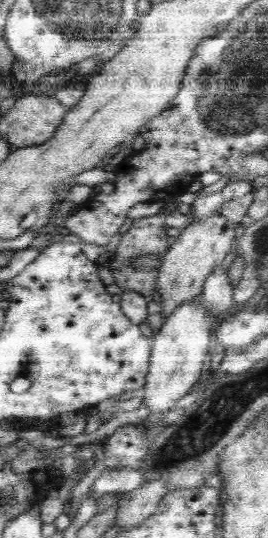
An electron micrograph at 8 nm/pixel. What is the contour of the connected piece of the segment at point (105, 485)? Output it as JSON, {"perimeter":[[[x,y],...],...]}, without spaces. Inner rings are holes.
{"perimeter":[[[122,466],[122,468],[112,468],[110,474],[100,476],[94,482],[91,491],[98,492],[101,495],[110,493],[122,495],[143,486],[144,482],[145,473],[142,469]]]}

